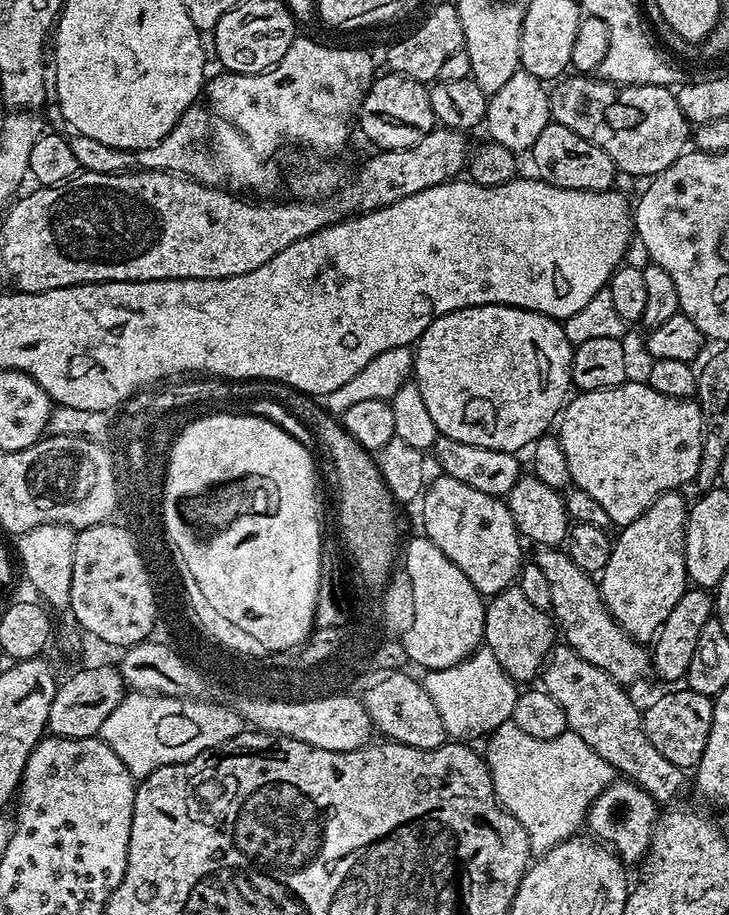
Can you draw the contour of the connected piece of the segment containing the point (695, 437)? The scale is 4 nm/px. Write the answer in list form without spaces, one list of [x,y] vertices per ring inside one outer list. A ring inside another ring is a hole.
[[[625,382],[613,388],[599,388],[598,390],[590,390],[589,392],[581,391],[579,394],[576,394],[580,396],[574,397],[575,395],[573,395],[571,399],[563,405],[562,415],[558,420],[558,428],[560,424],[558,439],[561,450],[565,452],[571,483],[575,485],[575,487],[581,488],[586,494],[590,494],[590,497],[594,498],[594,500],[602,506],[603,510],[606,510],[606,514],[609,515],[611,523],[616,526],[623,526],[634,522],[634,518],[638,518],[642,515],[660,493],[683,489],[683,484],[691,485],[693,481],[695,481],[699,459],[702,456],[704,420],[700,416],[700,407],[697,401],[692,398],[679,400],[678,398],[670,398],[666,394],[658,394],[658,390],[654,390],[646,382],[640,382],[640,384],[632,383],[633,382]]]

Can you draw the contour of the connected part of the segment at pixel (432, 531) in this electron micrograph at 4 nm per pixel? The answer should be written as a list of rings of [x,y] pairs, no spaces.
[[[443,474],[437,477],[422,493],[423,535],[432,540],[434,546],[438,546],[438,550],[442,550],[442,554],[470,578],[470,582],[474,582],[481,596],[491,598],[513,587],[525,557],[520,549],[522,537],[507,503],[499,496],[483,493],[455,478]]]

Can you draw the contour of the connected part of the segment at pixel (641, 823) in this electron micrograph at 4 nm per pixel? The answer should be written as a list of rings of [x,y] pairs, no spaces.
[[[627,778],[617,779],[606,786],[587,810],[586,827],[593,837],[599,838],[620,857],[621,861],[639,861],[647,853],[648,843],[652,840],[652,830],[658,819],[657,801],[648,792]]]

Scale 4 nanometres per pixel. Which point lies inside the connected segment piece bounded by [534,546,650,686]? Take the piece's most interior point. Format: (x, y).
(578, 609)

